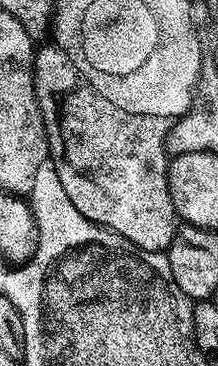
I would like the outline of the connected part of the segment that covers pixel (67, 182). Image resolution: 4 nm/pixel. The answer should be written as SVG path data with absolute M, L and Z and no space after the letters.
M37 34L32 37L29 56L29 81L33 104L36 106L37 117L41 126L41 140L47 142L49 160L59 174L59 182L63 182L63 191L67 193L67 198L71 198L75 210L79 210L79 214L83 214L83 218L99 225L100 228L110 228L115 234L127 238L129 244L139 246L148 252L165 252L168 250L173 241L173 236L178 230L179 217L171 202L171 190L169 189L169 162L171 157L165 151L164 139L157 137L156 140L153 137L154 113L143 112L138 108L119 106L119 102L111 102L111 98L103 98L103 94L99 94L99 90L95 90L95 86L91 86L91 82L87 82L87 78L83 78L75 70L75 66L71 66L67 62L67 58L63 58L63 54L55 46L55 42L44 34Z

